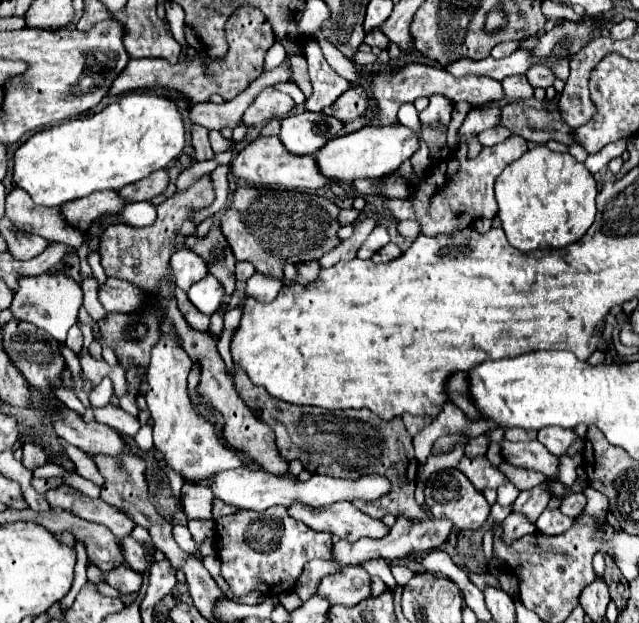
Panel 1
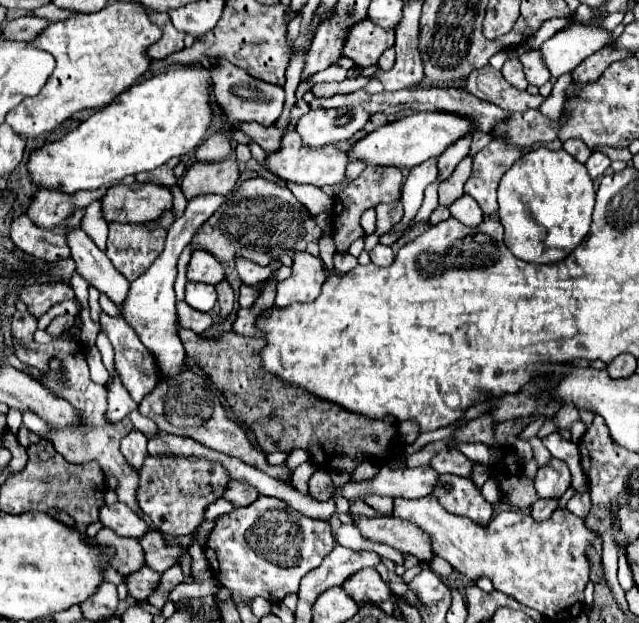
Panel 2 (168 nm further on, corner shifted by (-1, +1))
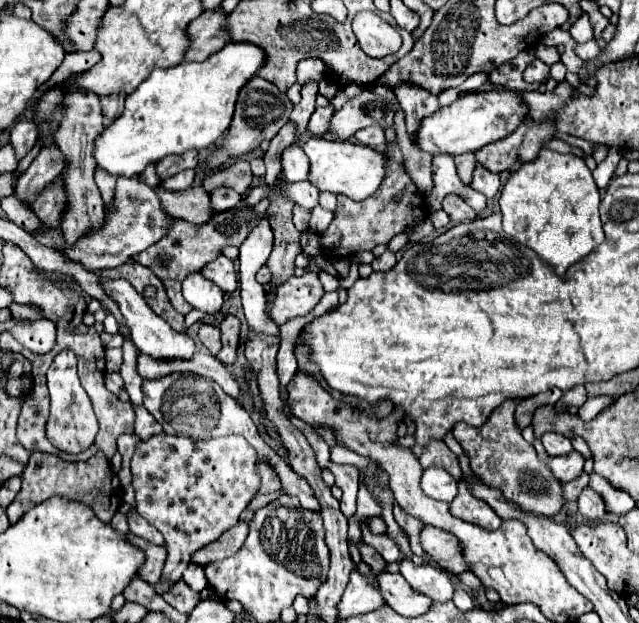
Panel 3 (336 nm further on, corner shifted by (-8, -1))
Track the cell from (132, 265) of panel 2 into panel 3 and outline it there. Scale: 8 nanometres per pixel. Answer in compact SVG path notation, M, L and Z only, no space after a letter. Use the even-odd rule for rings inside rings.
M234 208L228 212L218 212L214 214L212 222L206 224L188 224L184 220L176 220L176 224L170 228L168 236L164 236L162 240L158 240L156 244L152 244L150 248L146 248L142 254L136 254L134 260L140 262L142 266L150 268L166 286L166 294L170 304L180 312L186 314L192 310L192 306L186 306L186 300L182 298L182 280L188 274L194 274L198 270L202 270L204 264L216 260L220 256L220 248L222 246L240 246L244 242L244 238L250 234L250 230L256 226L256 220L250 220L252 208Z

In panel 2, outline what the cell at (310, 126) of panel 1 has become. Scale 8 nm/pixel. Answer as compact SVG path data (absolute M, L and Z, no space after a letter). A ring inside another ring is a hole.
M331 108L311 110L295 124L303 144L325 146L339 140L349 140L367 122L369 114L363 108Z

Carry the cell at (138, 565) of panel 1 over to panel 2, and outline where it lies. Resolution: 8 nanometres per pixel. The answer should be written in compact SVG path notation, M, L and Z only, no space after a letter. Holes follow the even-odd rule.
M147 532L145 536L139 538L145 552L145 564L159 574L163 574L167 568L171 568L177 562L181 554L181 546L187 548L191 540L193 536L179 536L175 544L167 544L159 532Z

